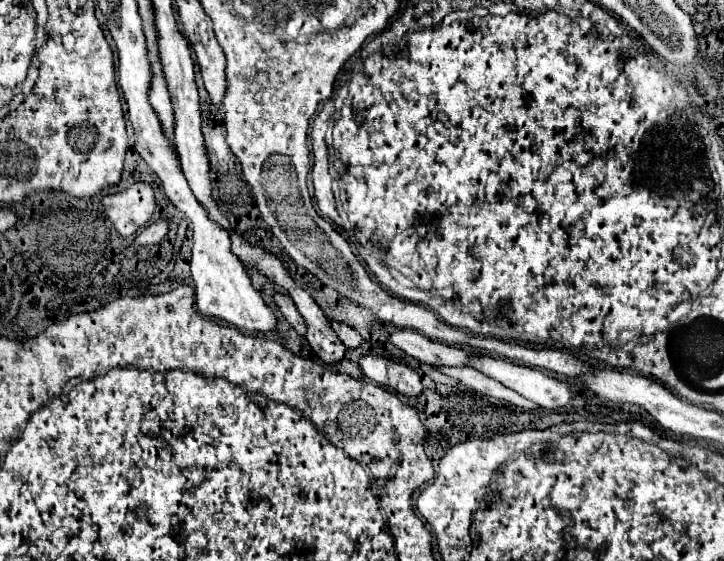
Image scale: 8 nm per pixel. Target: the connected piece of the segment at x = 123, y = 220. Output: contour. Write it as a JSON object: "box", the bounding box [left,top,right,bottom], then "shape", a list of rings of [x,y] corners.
{"box":[102,182,154,236],"shape":[[[136,182],[130,188],[102,196],[106,218],[112,220],[118,234],[130,236],[144,228],[154,214],[154,190],[146,182]]]}

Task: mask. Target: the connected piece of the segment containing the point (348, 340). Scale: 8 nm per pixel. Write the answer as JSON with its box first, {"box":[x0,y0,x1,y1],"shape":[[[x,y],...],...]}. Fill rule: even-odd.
{"box":[330,320,362,348],"shape":[[[330,320],[330,328],[338,334],[338,338],[342,340],[342,344],[344,344],[346,348],[356,348],[356,346],[360,346],[362,336],[360,336],[354,328],[350,328],[350,326],[342,324],[342,322],[336,322],[336,320]]]}

